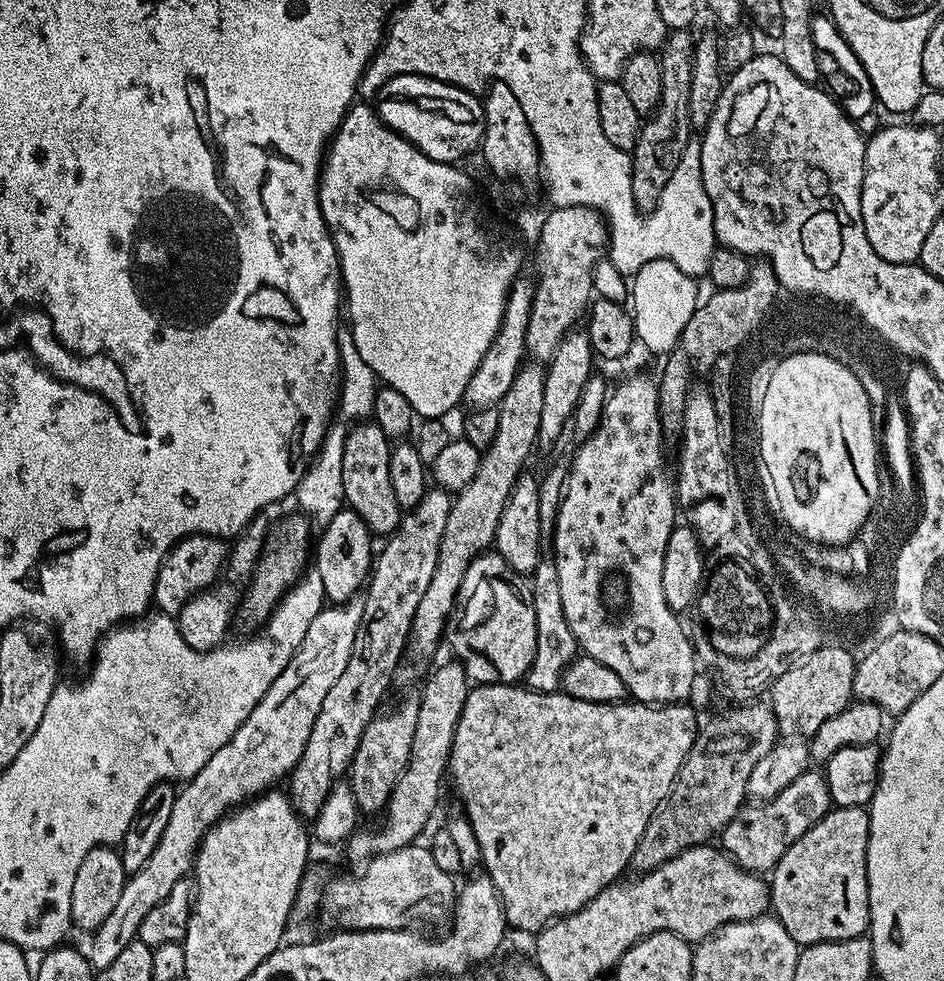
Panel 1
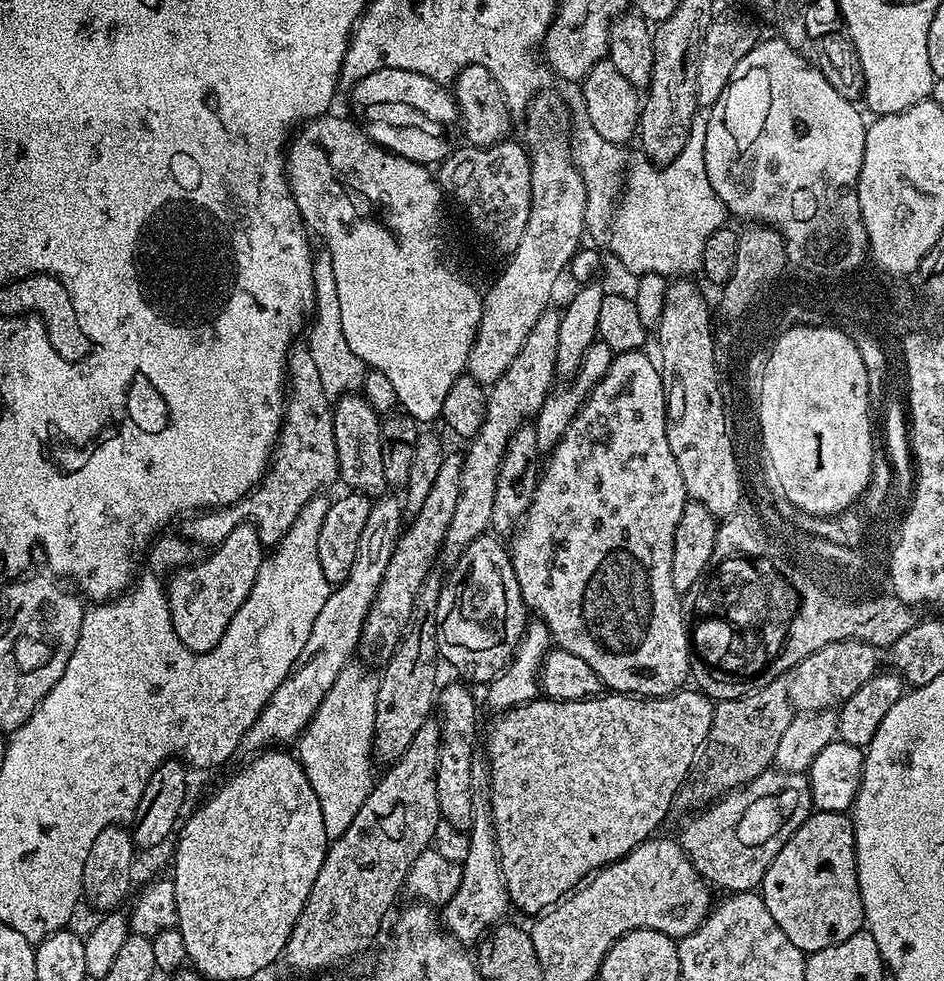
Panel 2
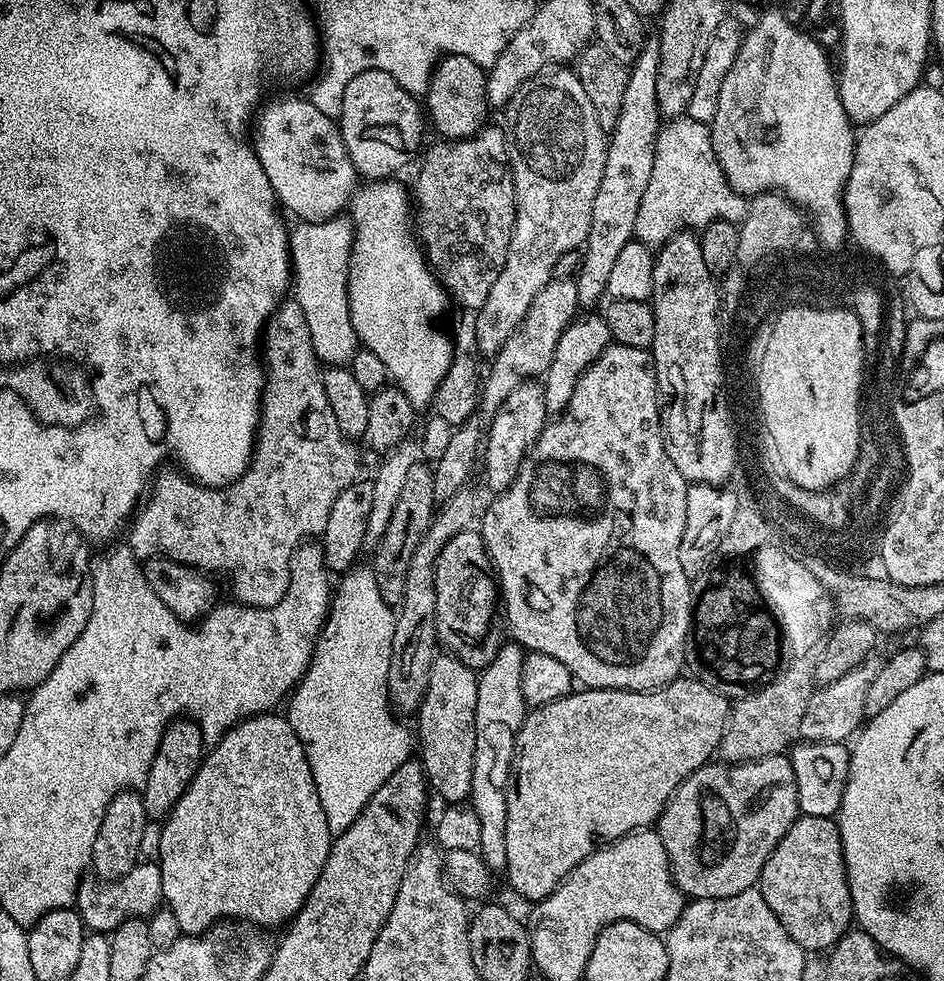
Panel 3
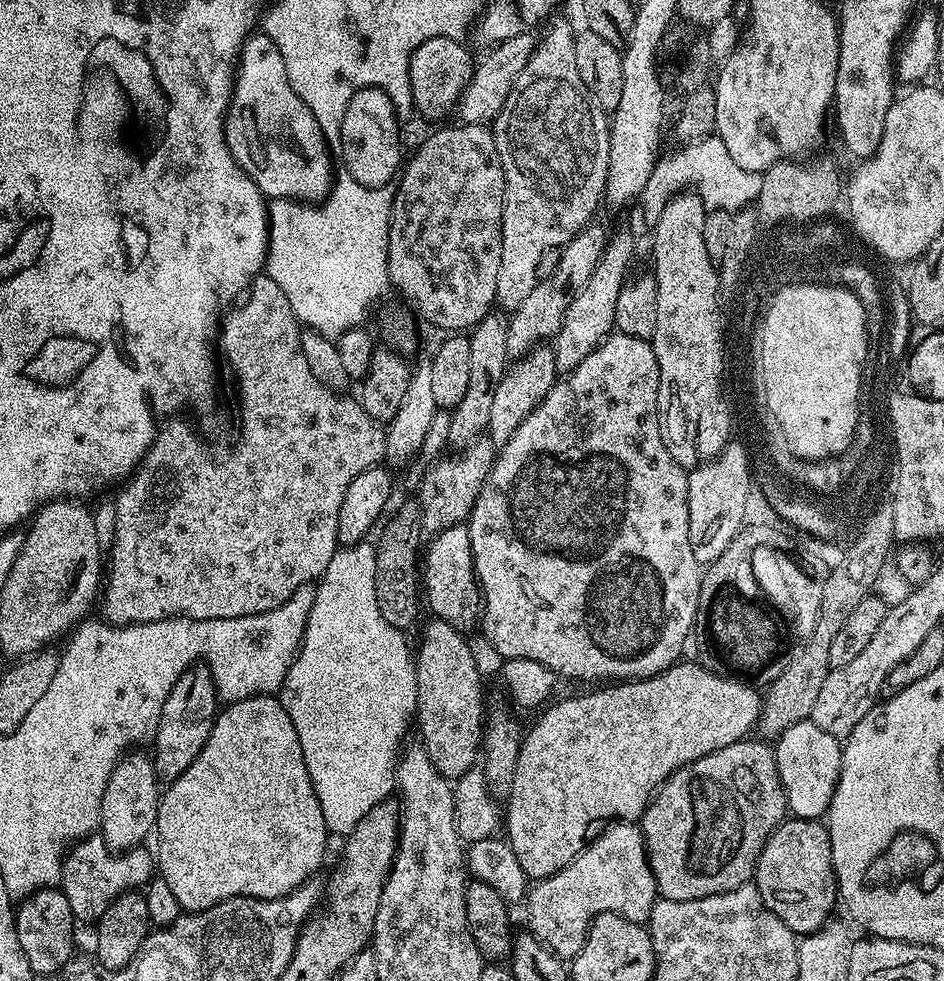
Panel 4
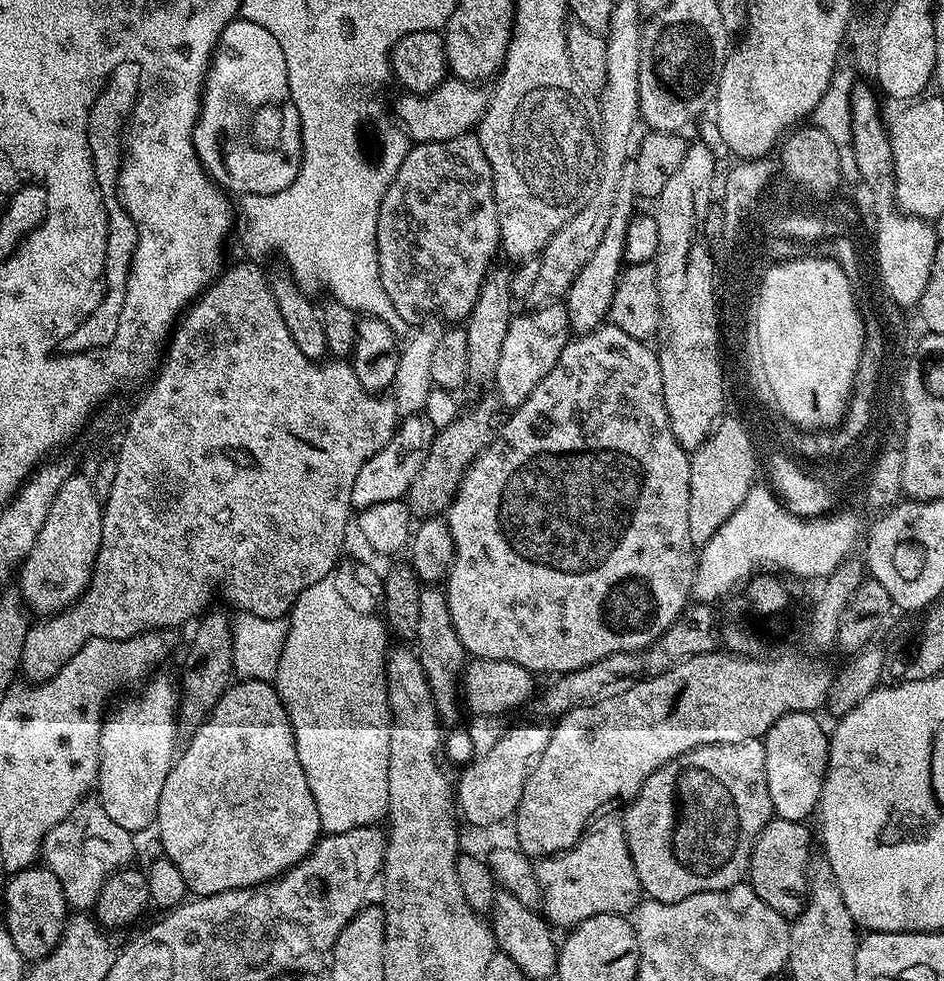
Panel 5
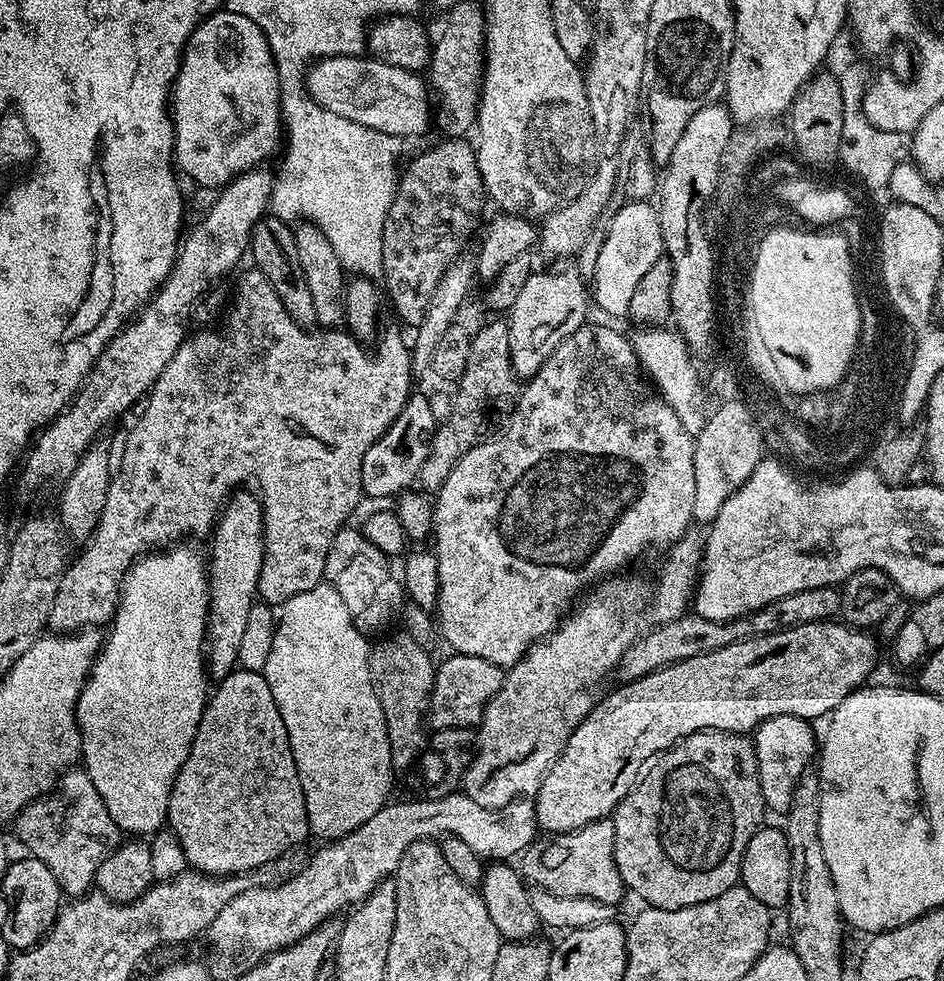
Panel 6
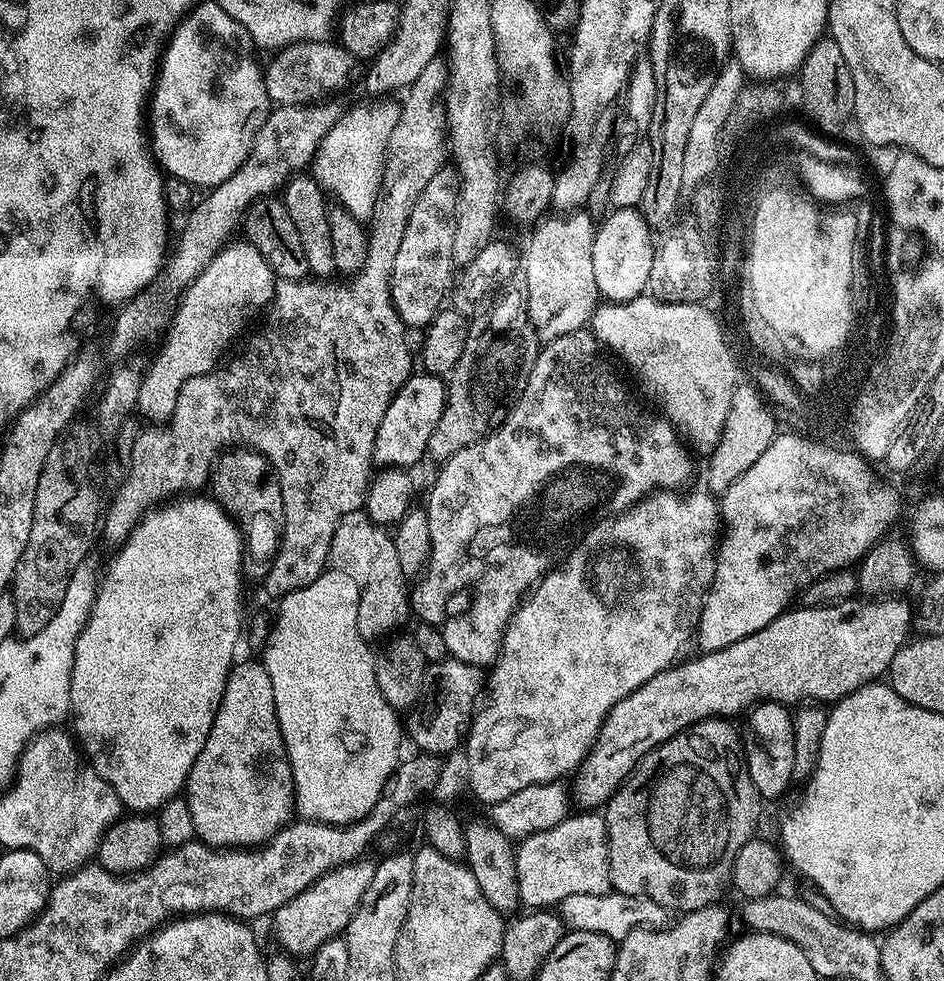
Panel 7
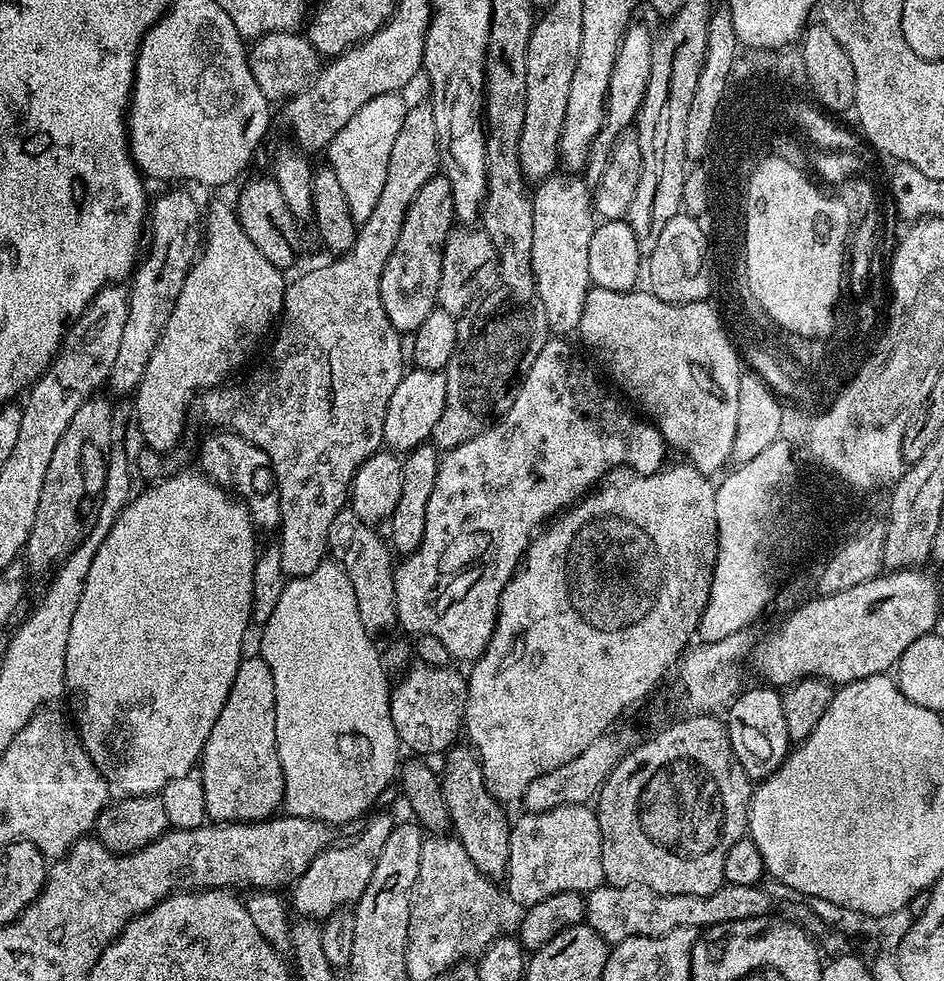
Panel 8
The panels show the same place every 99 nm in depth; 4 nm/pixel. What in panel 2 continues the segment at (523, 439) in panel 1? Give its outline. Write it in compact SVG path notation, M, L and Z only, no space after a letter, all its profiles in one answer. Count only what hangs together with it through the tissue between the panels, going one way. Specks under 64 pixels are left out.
M544 311L538 322L534 322L534 330L526 334L526 342L522 342L518 358L514 358L514 362L506 366L506 374L502 374L502 378L498 378L498 382L487 389L486 418L482 422L482 430L473 436L467 445L468 452L463 453L464 465L458 507L454 510L454 518L450 518L450 526L444 535L442 560L445 560L448 566L455 565L466 546L474 542L474 538L489 531L494 514L494 490L498 490L498 470L506 454L508 440L525 422L536 417L542 402L546 402L548 393L554 387L554 381L557 379L560 312L552 311Z

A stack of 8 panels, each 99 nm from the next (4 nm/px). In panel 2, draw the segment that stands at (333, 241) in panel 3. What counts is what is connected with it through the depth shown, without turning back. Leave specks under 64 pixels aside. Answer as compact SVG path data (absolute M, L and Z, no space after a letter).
M320 254L315 257L312 273L316 307L306 332L306 347L310 358L314 358L318 379L322 381L322 390L327 394L329 401L335 402L341 396L351 396L363 389L366 366L362 358L358 358L358 354L354 354L354 350L350 350L350 345L346 343L346 334L342 331L342 309L338 303L338 285L334 283L334 266L328 255Z

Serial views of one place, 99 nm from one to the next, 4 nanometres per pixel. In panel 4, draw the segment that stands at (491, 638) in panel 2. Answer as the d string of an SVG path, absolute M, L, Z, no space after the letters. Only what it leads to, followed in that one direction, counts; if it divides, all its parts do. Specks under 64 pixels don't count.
M455 524L442 530L427 541L428 553L422 556L422 596L428 599L431 615L444 620L450 626L469 630L474 624L474 616L482 612L482 597L475 578L472 543L464 524Z

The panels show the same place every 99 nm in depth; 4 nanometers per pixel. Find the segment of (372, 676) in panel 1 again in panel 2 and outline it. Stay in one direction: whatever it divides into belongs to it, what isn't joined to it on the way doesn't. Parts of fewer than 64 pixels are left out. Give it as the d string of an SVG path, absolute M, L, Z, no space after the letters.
M445 455L442 467L434 478L430 495L427 496L426 502L422 502L422 510L418 510L418 514L407 521L406 527L400 533L394 546L394 554L390 558L390 566L386 566L386 574L378 586L378 594L370 606L360 635L358 656L365 665L387 664L409 627L422 582L426 582L426 578L433 571L432 563L438 560L438 555L444 547L444 535L450 526L450 518L454 518L454 510L458 507L463 465L463 455Z

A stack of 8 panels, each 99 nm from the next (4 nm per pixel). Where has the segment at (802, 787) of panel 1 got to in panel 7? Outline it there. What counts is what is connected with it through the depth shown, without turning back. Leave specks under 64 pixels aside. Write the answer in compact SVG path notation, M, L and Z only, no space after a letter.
M724 718L699 720L697 724L691 724L684 728L674 738L662 742L657 748L651 748L633 768L628 779L621 784L619 790L609 798L602 815L604 825L608 831L608 861L610 862L610 882L615 891L626 895L641 895L653 899L658 906L665 910L673 908L676 914L693 912L704 908L708 904L715 904L721 899L724 887L729 887L732 878L732 867L736 861L738 850L746 846L746 842L757 835L756 823L760 820L760 804L762 797L750 778L748 761L744 758L744 742L741 733L736 733L735 723Z

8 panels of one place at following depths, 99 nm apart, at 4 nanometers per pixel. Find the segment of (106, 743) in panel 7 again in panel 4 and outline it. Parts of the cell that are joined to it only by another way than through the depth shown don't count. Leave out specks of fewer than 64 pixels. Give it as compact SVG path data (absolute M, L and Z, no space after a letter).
M140 750L125 755L117 764L116 769L110 774L110 782L104 791L104 797L100 803L100 827L99 835L112 850L127 850L145 843L144 839L153 835L156 826L156 807L160 804L162 795L158 787L156 771L152 765L151 755L140 753Z

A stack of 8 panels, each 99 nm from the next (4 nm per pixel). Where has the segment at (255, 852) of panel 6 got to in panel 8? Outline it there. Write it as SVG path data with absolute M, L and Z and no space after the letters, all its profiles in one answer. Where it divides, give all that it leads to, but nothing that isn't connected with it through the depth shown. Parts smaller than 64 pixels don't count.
M259 654L241 659L226 706L222 706L222 714L218 714L214 730L210 730L210 738L206 738L198 771L209 821L255 822L281 811L284 775L274 734L274 674L270 674L270 666Z

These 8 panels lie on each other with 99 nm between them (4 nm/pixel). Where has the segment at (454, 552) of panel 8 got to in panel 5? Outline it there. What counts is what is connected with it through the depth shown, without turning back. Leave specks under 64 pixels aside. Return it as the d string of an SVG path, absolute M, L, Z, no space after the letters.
M610 322L601 324L593 332L573 335L569 339L567 346L562 350L562 354L558 354L558 362L554 366L554 370L550 370L550 374L546 374L546 378L542 378L542 382L538 382L538 386L534 386L534 394L530 394L530 398L526 398L526 402L522 402L522 406L514 409L511 415L509 415L512 417L509 420L507 417L503 421L495 442L464 472L460 489L456 491L456 497L452 499L452 505L448 507L446 513L446 519L450 526L450 534L454 538L454 550L456 551L452 555L452 566L446 573L446 585L448 584L446 595L448 597L450 618L454 622L454 630L462 642L465 653L469 657L482 660L514 662L518 666L528 669L533 674L539 674L539 672L563 674L578 671L582 670L583 667L598 662L600 659L606 658L608 655L613 655L615 652L637 652L643 648L649 648L654 641L662 638L662 634L666 634L666 630L670 630L673 622L688 607L690 597L692 596L692 583L694 582L698 559L697 549L690 542L690 456L686 449L676 441L668 425L666 402L662 394L660 357L653 349L651 352L648 347L649 345L645 341L630 338L630 334L624 333L623 330L618 330L618 326L614 326Z

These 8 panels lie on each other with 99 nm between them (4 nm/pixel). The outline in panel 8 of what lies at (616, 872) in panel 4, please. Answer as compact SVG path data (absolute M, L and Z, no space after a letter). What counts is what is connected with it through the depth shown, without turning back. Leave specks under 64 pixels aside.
M571 804L570 806L558 806L549 812L530 812L525 811L524 816L515 817L512 824L512 833L510 834L510 858L508 859L508 870L506 873L506 881L508 880L508 892L506 888L506 896L513 900L516 904L529 906L534 903L542 902L543 899L550 898L551 895L562 894L563 892L576 892L579 894L587 894L599 888L605 883L602 874L602 834L598 826L598 818L595 811L588 804Z

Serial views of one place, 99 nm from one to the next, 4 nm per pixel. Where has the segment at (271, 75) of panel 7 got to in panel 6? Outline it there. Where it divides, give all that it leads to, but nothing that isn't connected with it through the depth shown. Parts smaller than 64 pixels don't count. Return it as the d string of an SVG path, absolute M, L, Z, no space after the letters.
M363 55L317 59L306 72L309 98L318 106L330 110L330 114L340 114L382 134L401 138L422 135L434 124L434 100L425 77L398 66L390 66L371 55Z

